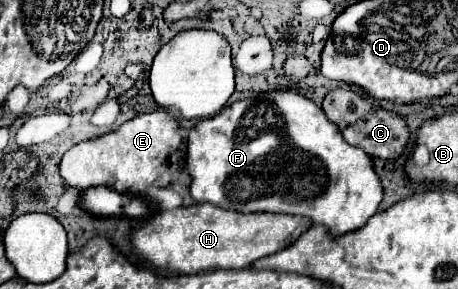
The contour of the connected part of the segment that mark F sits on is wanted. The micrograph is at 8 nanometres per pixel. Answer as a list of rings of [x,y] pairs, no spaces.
[[[271,91],[271,93],[259,93],[257,97],[251,99],[243,99],[237,101],[225,109],[221,109],[221,113],[217,113],[211,119],[203,119],[199,121],[191,131],[189,131],[189,143],[187,143],[187,171],[193,177],[191,181],[191,197],[199,203],[213,203],[219,205],[223,209],[231,209],[231,211],[241,211],[241,213],[285,213],[285,215],[301,215],[301,217],[309,217],[313,223],[321,223],[325,225],[331,235],[339,237],[345,235],[349,231],[355,231],[359,227],[363,227],[369,217],[373,217],[379,211],[379,203],[383,199],[383,185],[379,181],[379,175],[373,169],[373,159],[361,149],[361,147],[353,147],[349,145],[341,133],[339,127],[335,127],[331,121],[327,121],[323,109],[313,103],[311,99],[299,95],[297,91]]]

